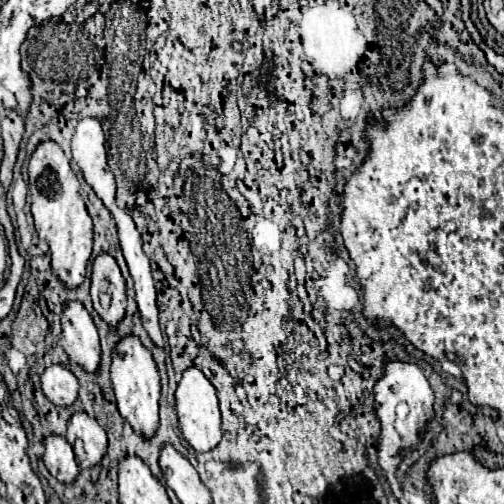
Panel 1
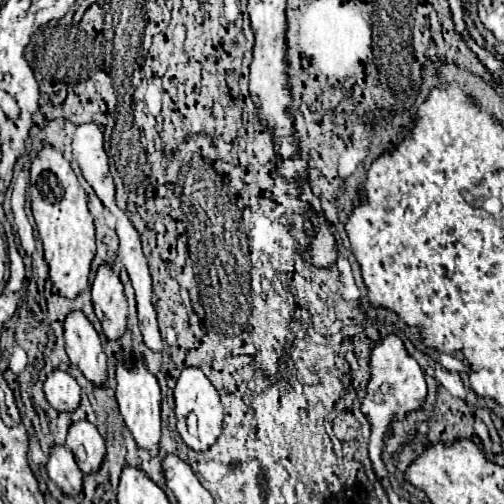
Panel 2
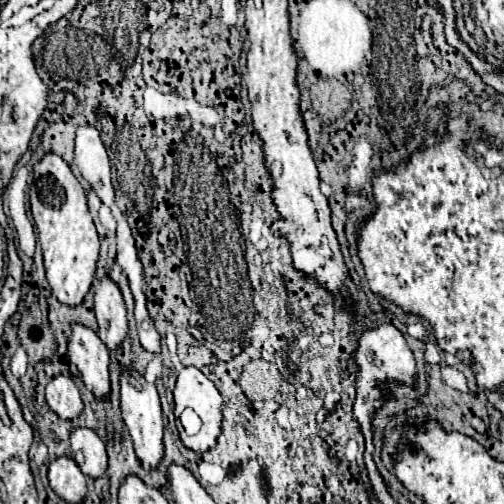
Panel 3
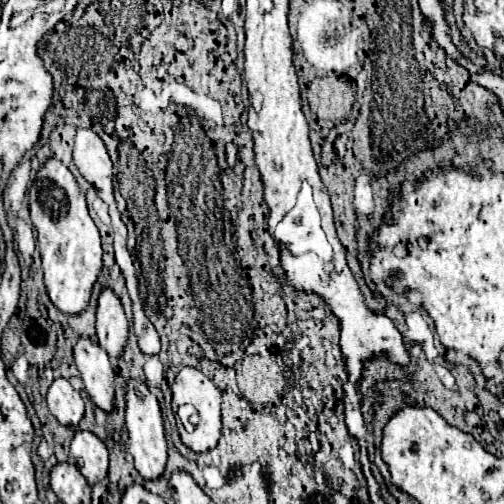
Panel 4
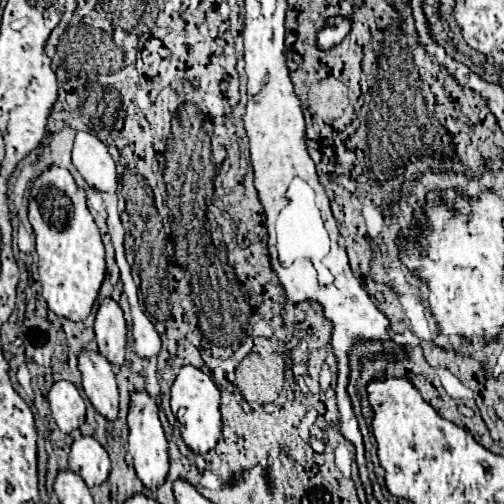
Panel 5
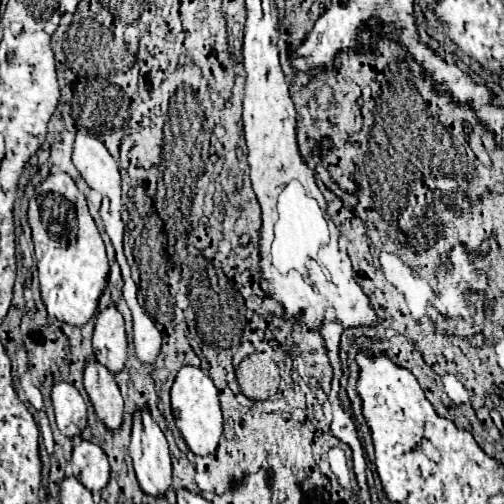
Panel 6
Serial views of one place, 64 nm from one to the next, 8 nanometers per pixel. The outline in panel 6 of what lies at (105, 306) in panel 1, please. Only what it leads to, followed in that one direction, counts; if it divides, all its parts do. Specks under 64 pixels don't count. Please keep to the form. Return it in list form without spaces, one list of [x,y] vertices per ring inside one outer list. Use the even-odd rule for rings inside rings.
[[[108,306],[98,314],[92,346],[96,350],[96,360],[100,360],[110,372],[120,372],[124,368],[128,342],[124,318],[116,306]]]

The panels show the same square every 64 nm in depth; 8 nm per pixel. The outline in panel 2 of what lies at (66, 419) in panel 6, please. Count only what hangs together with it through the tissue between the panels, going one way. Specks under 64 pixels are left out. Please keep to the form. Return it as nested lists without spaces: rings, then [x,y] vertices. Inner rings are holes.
[[[52,370],[44,382],[44,394],[52,408],[60,412],[70,412],[80,404],[80,386],[64,370]]]

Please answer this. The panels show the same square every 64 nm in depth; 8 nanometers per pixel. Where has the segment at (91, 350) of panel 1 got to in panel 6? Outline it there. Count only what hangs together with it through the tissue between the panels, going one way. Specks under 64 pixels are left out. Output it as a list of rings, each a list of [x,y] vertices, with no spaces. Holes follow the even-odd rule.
[[[88,360],[84,366],[84,388],[98,418],[112,430],[122,424],[122,396],[114,374],[98,360]]]

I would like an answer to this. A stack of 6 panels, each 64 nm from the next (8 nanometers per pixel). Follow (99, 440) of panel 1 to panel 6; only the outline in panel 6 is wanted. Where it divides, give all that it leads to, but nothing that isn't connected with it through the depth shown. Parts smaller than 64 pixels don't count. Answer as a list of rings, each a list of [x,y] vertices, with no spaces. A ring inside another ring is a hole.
[[[76,440],[70,466],[74,476],[92,492],[102,490],[110,478],[110,464],[104,450],[90,440]]]

